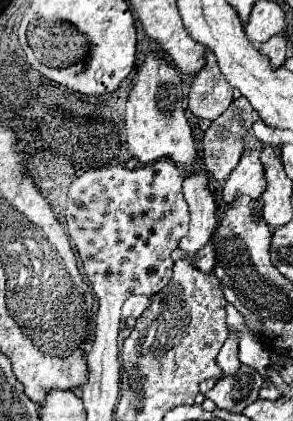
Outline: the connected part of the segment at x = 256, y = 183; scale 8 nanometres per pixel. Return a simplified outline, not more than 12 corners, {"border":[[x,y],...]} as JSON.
{"border":[[245,135],[245,151],[225,181],[223,201],[259,199],[265,191],[261,141]]}

